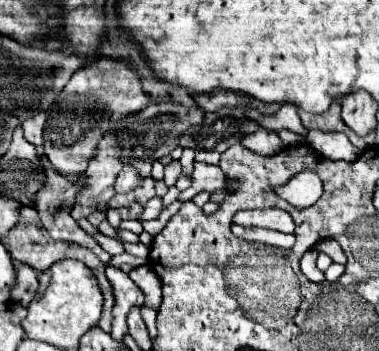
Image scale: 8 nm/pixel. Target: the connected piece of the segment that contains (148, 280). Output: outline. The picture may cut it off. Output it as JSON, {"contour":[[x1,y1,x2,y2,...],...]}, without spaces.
{"contour":[[142,265,142,267,136,267,128,273,128,277,140,287,140,289,146,289,144,291,144,297,146,297,146,305,160,305,162,303,162,295,160,295,160,279,158,275,152,271,150,265]]}

